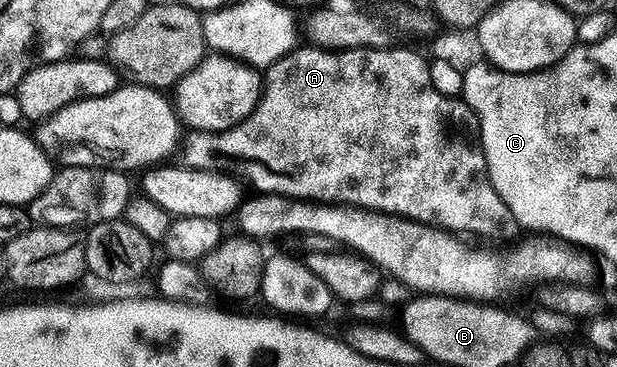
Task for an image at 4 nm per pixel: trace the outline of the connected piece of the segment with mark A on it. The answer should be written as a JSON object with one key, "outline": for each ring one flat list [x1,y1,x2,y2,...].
{"outline":[[311,45,297,46,289,55,284,55,278,61,271,63,263,72,258,105,241,123,225,131,189,130,179,144,178,155,184,158,181,159,183,166,199,171,223,171,233,177,239,177,245,184,253,183,257,192,266,195,289,195,292,199,385,211,388,215,402,215,405,219,428,223,431,227,443,227,445,231,463,233,465,236,504,235,514,227,514,220,510,209,506,209,502,197,498,197,488,176,486,157,480,144,480,121,463,98,443,95,438,93,438,89,434,89,434,85,430,85,428,65,429,60,423,59,418,52,407,51,406,48,395,45,387,49,359,47,345,51,323,51,321,47]]}

